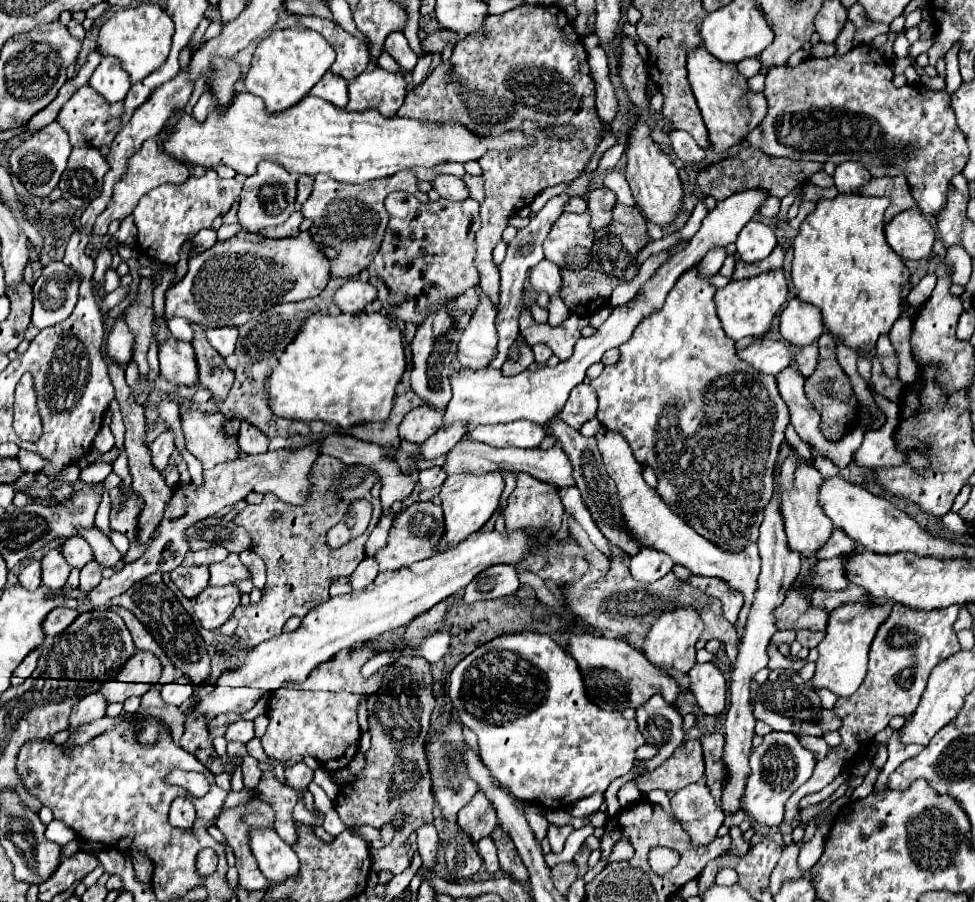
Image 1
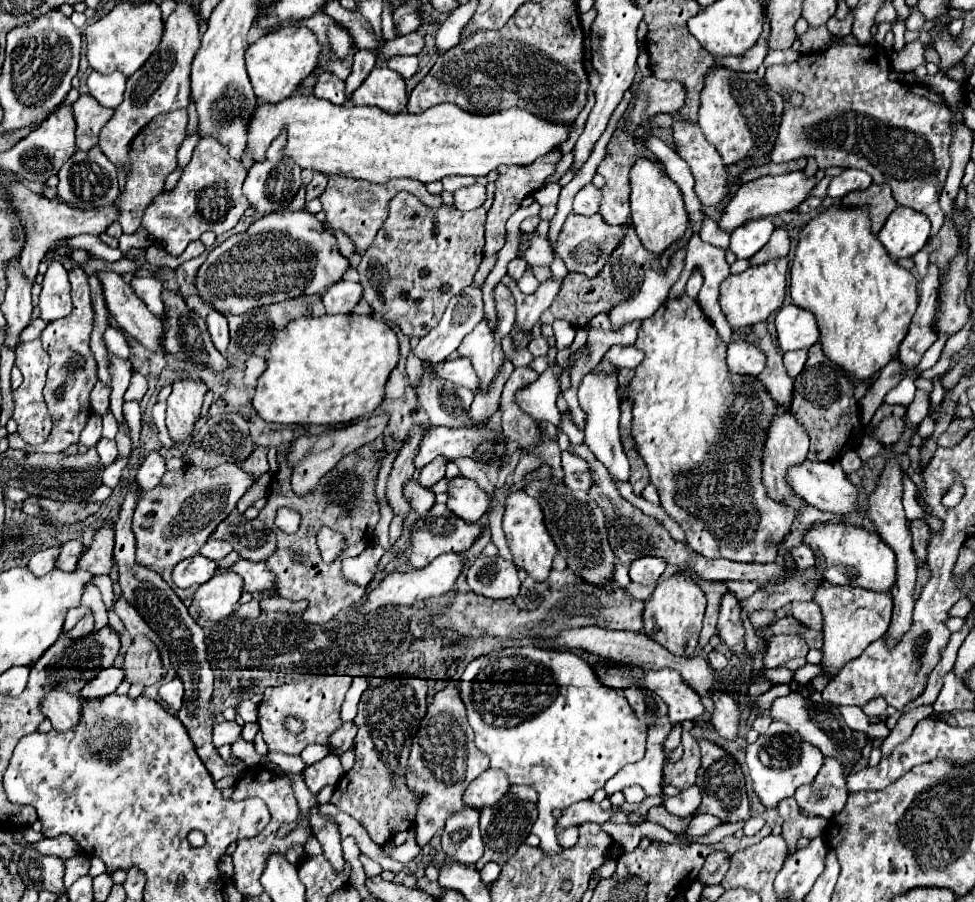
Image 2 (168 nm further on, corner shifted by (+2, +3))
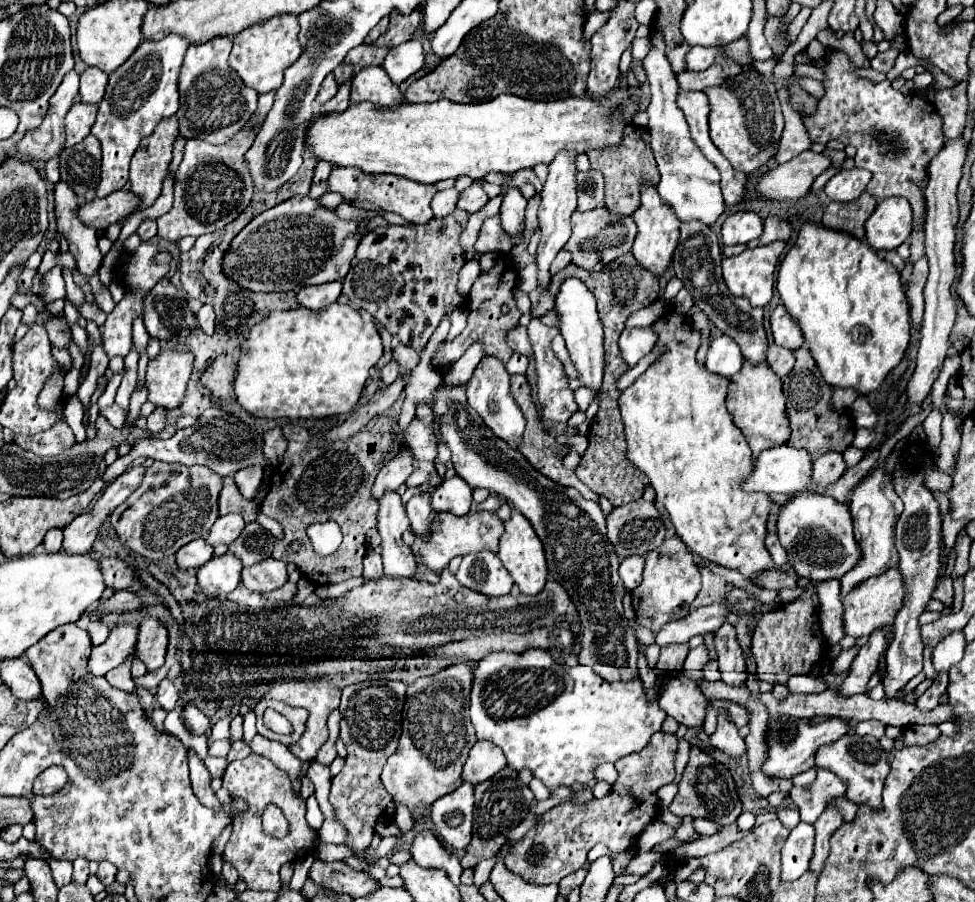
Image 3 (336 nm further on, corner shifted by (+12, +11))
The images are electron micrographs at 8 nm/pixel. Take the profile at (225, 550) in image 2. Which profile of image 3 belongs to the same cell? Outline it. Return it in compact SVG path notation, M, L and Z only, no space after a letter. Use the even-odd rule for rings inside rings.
M228 514L228 516L220 516L216 520L216 524L210 528L210 534L206 538L206 542L216 548L220 544L230 544L238 534L240 530L244 528L244 520L240 514Z

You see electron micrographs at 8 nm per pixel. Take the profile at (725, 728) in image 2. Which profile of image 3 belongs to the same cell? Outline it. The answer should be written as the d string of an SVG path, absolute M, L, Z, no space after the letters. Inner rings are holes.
M726 710L718 714L718 726L710 736L710 744L732 758L740 758L746 750L744 740L738 736L738 728L732 724L732 718Z

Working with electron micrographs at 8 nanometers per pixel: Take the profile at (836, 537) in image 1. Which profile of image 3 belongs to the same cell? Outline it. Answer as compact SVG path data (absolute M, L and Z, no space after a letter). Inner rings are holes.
M768 534L766 536L766 548L774 560L776 566L782 566L782 564L788 564L788 554L786 554L786 548L780 544L778 536L776 534Z

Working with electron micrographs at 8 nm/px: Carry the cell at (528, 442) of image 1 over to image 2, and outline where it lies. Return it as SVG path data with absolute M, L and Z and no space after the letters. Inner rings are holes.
M478 426L478 428L434 428L430 430L420 446L418 454L414 456L414 466L416 470L424 468L428 462L432 462L436 456L446 456L448 460L460 458L460 456L472 456L476 446L484 440L498 440L498 442L508 442L508 438L500 432L490 430L488 426Z

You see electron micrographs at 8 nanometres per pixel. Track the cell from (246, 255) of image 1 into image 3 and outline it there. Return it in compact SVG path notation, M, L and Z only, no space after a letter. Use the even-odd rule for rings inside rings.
M308 196L288 198L276 204L274 208L264 210L262 214L252 218L234 236L234 240L230 242L230 248L222 258L222 270L230 280L234 280L236 284L252 292L290 292L290 290L298 292L304 286L342 280L350 268L350 260L356 254L356 246L360 238L366 234L366 232L358 232L358 222L360 218L350 222L338 220L334 216L334 210L324 210L316 200Z

